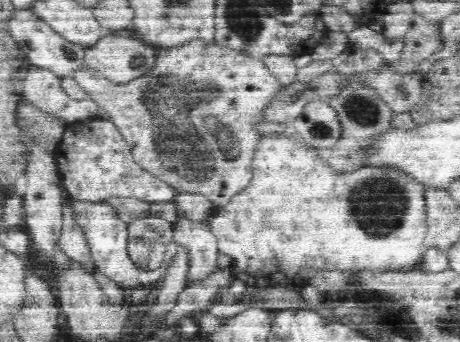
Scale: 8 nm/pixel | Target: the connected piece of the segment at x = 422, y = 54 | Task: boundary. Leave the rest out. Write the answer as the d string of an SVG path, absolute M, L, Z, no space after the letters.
M415 18L413 26L405 34L403 58L394 64L401 72L414 72L415 66L427 59L437 48L441 48L439 41L439 23L429 22L425 18Z

